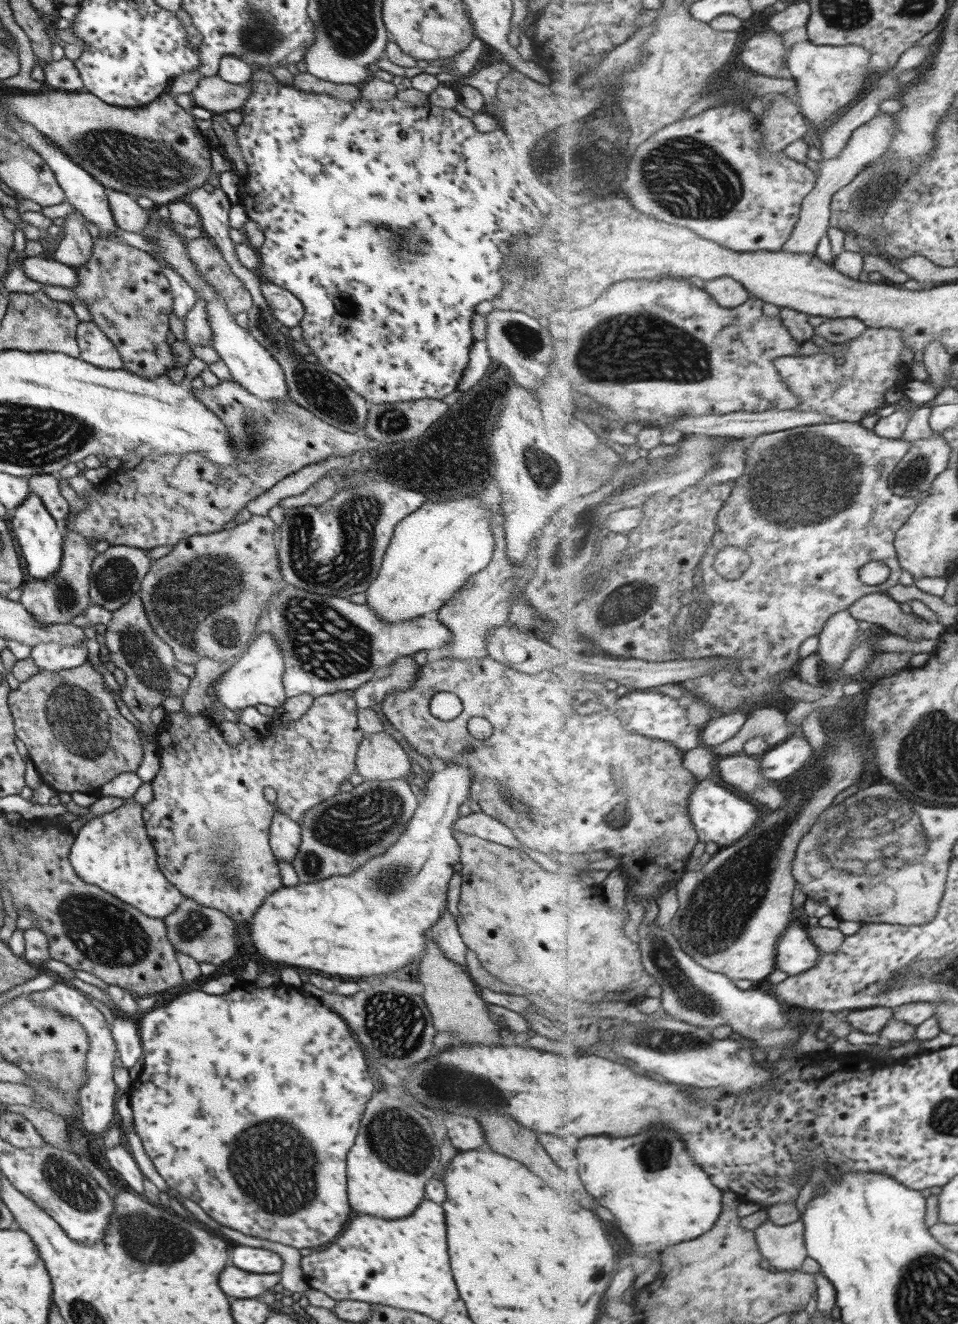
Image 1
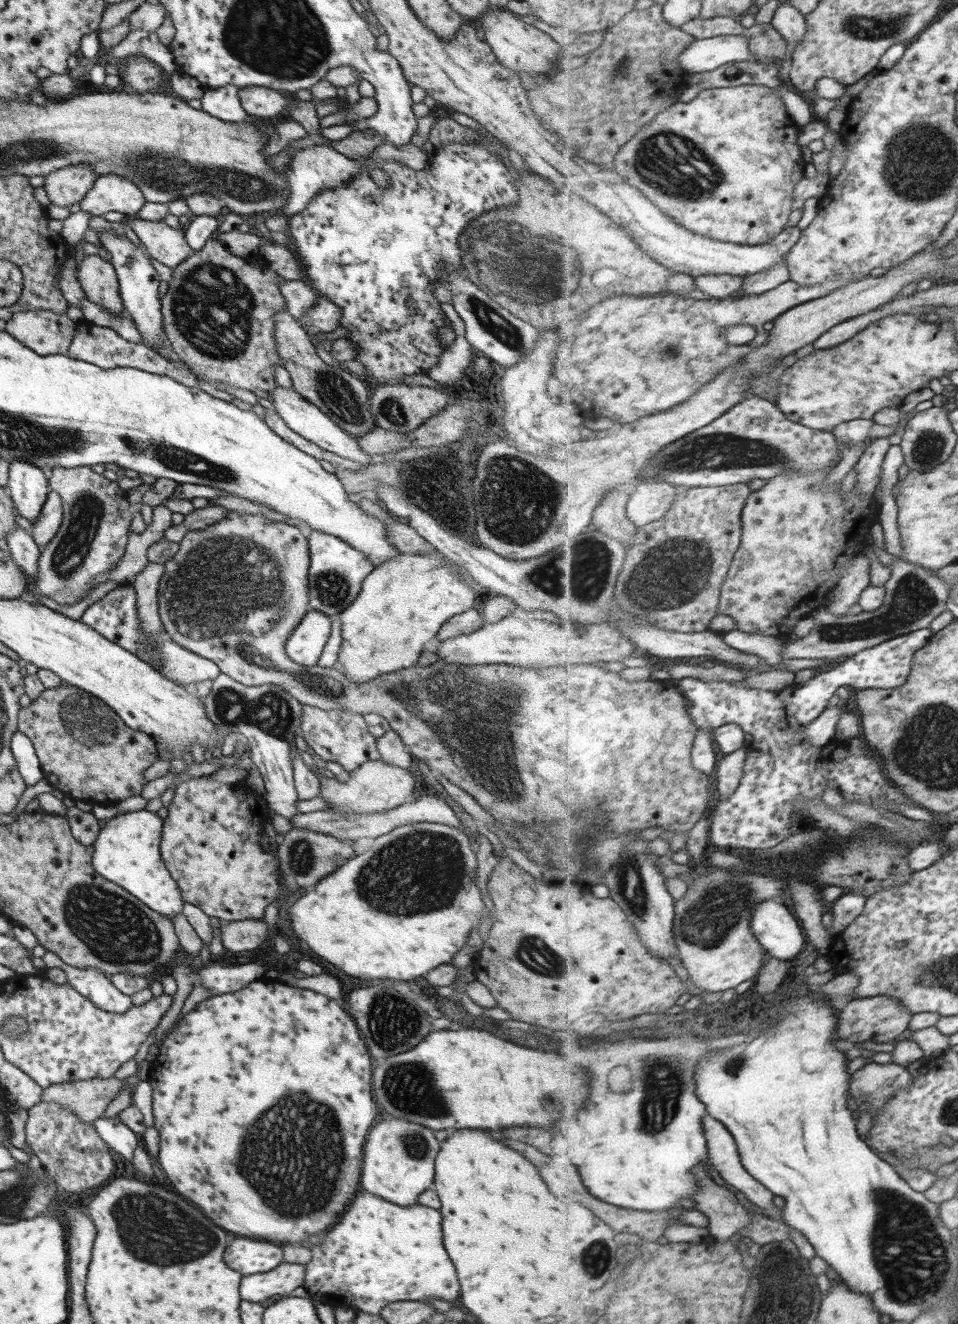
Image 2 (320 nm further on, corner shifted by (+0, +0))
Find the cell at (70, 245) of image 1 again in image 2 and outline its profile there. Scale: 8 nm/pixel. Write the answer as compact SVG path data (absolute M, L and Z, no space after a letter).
M85 254L77 268L77 280L86 298L113 314L124 311L117 274L110 261L102 255Z

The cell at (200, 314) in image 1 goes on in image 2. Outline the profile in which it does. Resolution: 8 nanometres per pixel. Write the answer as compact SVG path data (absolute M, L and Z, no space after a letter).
M210 238L202 250L193 252L173 269L168 291L160 300L163 329L178 360L188 365L198 379L218 390L225 390L225 386L250 391L276 388L273 365L282 365L282 360L276 352L275 314L279 310L287 310L284 296L278 288L280 283L284 283L284 279L268 268L257 252L247 257L234 256L222 242Z

